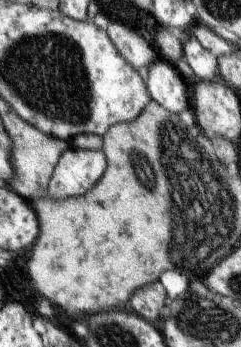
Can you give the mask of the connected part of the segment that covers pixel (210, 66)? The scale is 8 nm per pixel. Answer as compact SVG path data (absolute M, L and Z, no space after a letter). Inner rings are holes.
M186 30L185 34L186 40L182 44L183 54L194 74L201 81L219 80L217 57L202 47L190 30Z

